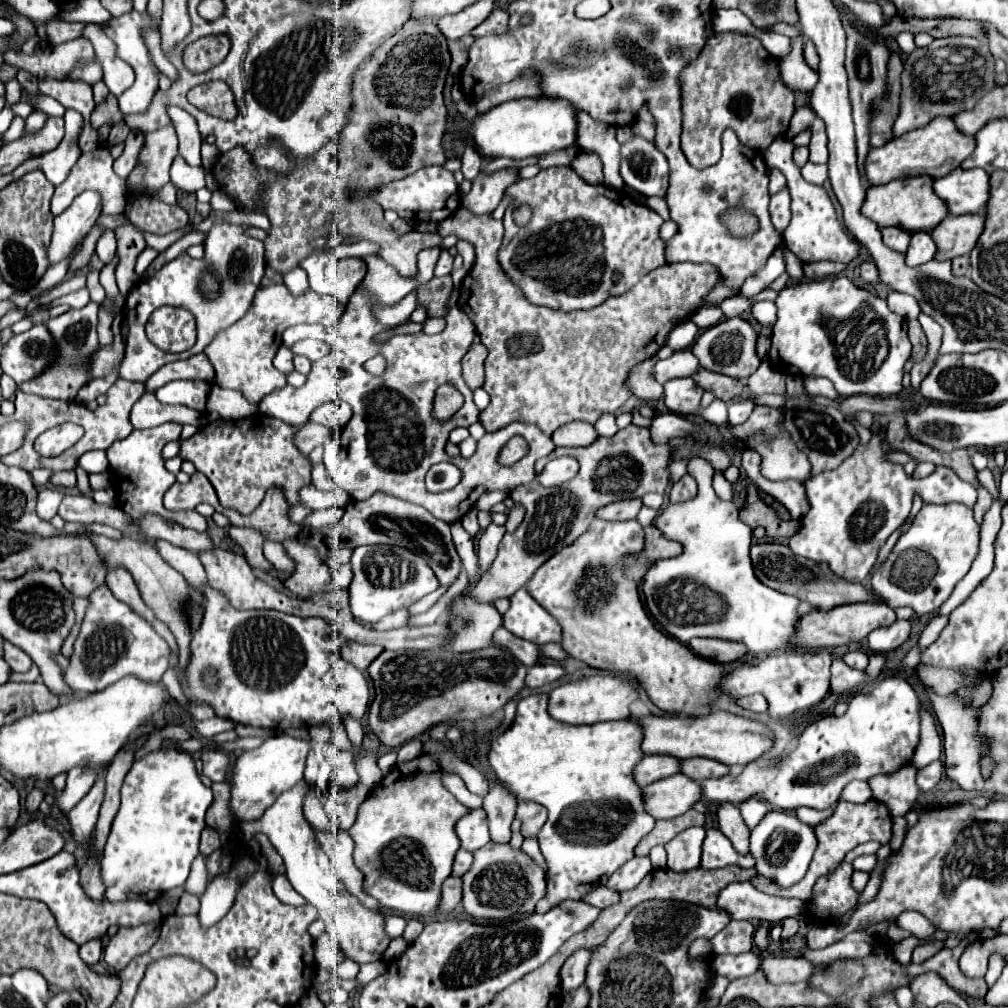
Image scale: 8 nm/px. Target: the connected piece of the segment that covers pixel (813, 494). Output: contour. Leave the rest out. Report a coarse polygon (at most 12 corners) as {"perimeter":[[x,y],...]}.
{"perimeter":[[874,434],[804,482],[810,512],[788,540],[860,584],[924,504],[974,506],[976,488],[937,466],[923,484]]}

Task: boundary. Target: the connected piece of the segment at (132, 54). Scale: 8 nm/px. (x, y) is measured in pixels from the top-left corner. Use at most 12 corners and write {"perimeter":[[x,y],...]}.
{"perimeter":[[146,12],[104,24],[136,82],[120,98],[122,114],[144,112],[158,88],[158,68],[142,28],[158,28]]}

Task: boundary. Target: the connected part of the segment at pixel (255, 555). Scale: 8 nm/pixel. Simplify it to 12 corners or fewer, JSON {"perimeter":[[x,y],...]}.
{"perimeter":[[230,528],[228,536],[256,570],[272,570],[262,554],[266,538],[250,528]]}

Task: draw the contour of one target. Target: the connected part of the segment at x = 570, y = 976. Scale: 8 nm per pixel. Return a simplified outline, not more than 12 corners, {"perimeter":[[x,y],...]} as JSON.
{"perimeter":[[590,950],[574,952],[560,970],[560,986],[574,992],[584,984]]}

